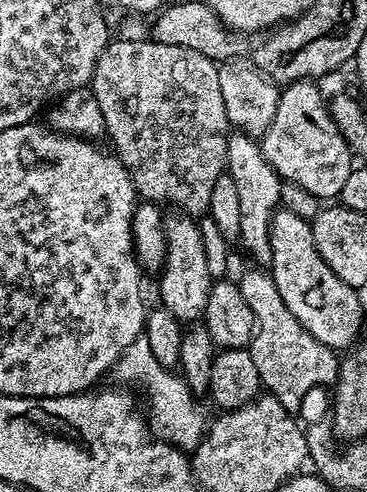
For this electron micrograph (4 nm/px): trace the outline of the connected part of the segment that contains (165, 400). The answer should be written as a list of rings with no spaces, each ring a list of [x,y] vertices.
[[[146,337],[137,338],[129,346],[118,360],[116,375],[119,383],[135,382],[146,393],[148,409],[148,425],[150,433],[157,441],[167,442],[170,446],[176,446],[183,452],[193,452],[202,443],[204,422],[202,426],[202,414],[198,411],[195,395],[186,387],[186,381],[173,369],[161,366],[152,356],[152,348],[148,348]]]

